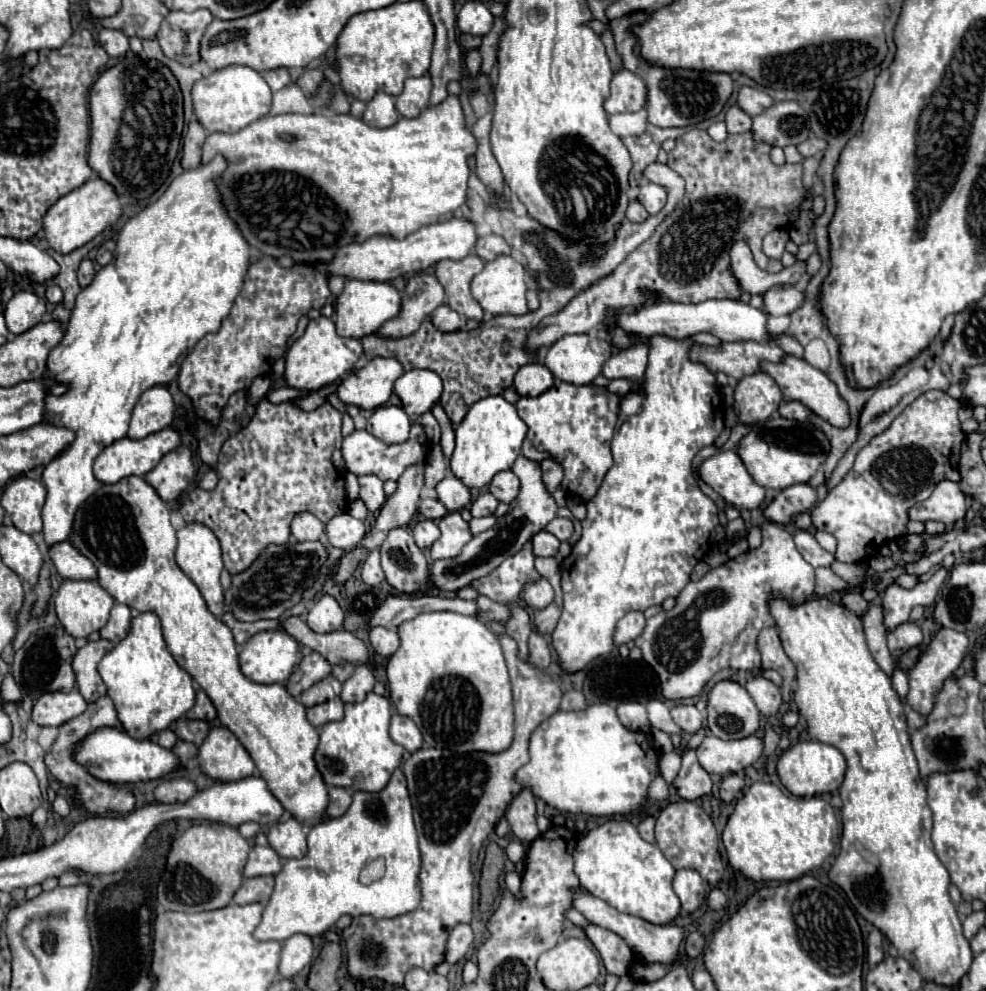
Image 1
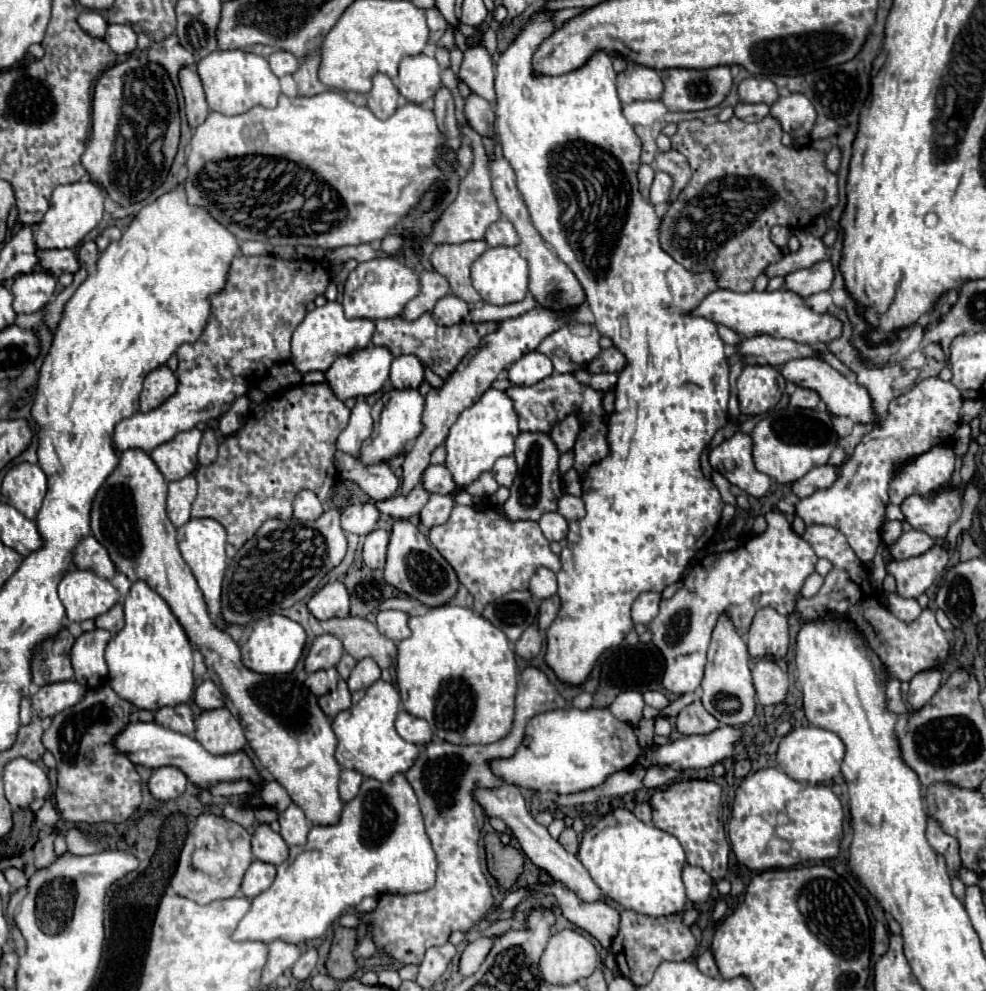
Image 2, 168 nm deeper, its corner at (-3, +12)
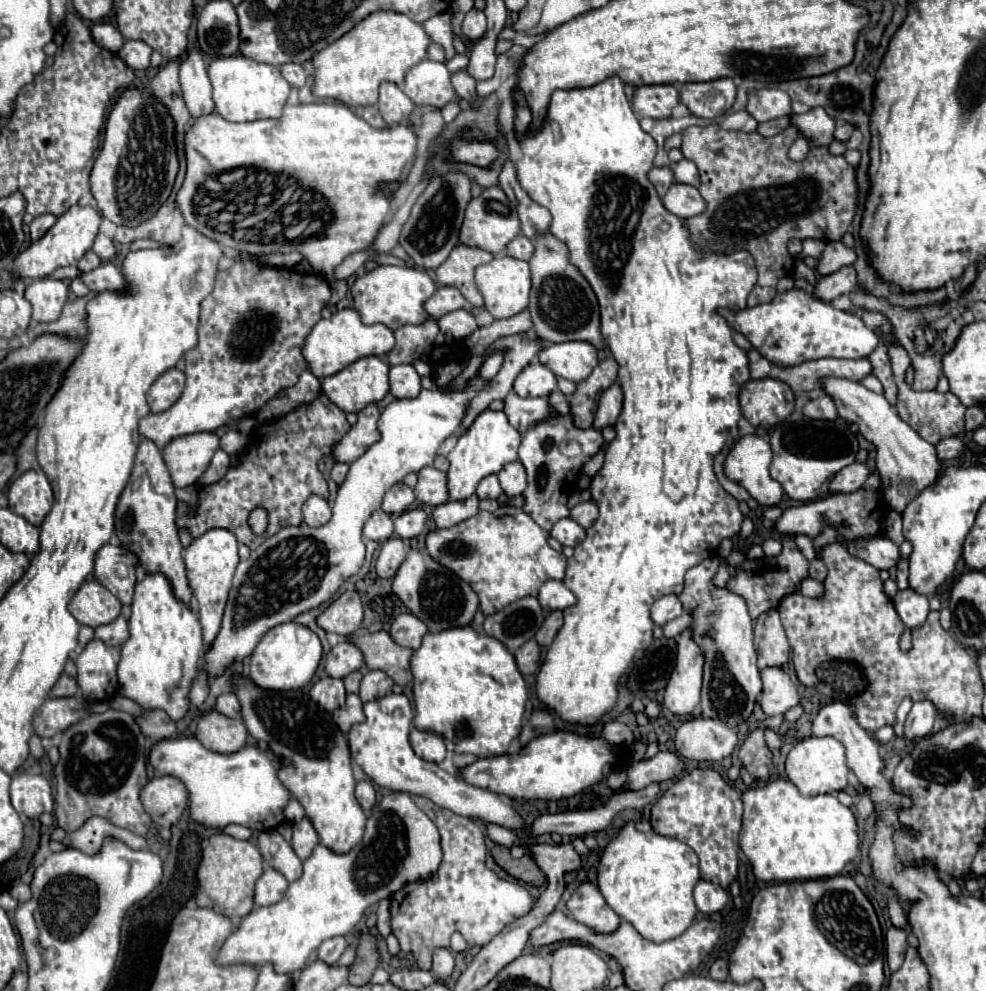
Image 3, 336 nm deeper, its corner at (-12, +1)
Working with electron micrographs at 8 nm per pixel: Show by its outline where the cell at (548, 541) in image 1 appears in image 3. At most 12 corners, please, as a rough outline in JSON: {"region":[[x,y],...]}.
{"region":[[571,518],[551,528],[551,536],[563,546],[583,542],[585,530]]}

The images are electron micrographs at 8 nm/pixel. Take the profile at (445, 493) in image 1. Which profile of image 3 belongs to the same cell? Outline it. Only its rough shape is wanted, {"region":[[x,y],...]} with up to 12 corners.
{"region":[[423,468],[415,486],[419,502],[439,506],[449,500],[447,474]]}

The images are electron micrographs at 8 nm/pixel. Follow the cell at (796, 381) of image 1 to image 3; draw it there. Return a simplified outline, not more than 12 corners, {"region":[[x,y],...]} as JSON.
{"region":[[823,378],[839,416],[877,448],[885,502],[903,514],[939,482],[933,444],[883,394]]}

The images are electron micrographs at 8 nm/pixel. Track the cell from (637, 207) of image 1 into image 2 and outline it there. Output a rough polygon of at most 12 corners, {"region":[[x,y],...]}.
{"region":[[642,165],[638,169],[640,193],[648,199],[654,181],[654,167]]}

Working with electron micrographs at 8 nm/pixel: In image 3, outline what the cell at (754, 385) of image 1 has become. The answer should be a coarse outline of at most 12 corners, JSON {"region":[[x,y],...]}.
{"region":[[749,380],[739,394],[757,426],[783,422],[795,396],[781,380]]}

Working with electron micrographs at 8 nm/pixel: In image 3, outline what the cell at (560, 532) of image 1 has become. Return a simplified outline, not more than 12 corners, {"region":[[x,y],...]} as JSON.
{"region":[[581,502],[571,508],[571,518],[583,528],[597,520],[595,502]]}

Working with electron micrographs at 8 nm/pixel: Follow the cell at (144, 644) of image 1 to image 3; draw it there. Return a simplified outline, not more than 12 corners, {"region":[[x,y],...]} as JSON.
{"region":[[163,574],[135,586],[121,696],[189,712],[203,654],[195,612]]}

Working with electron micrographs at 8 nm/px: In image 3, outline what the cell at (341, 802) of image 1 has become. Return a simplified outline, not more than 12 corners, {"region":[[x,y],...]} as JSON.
{"region":[[369,780],[357,782],[355,796],[369,814],[377,798]]}

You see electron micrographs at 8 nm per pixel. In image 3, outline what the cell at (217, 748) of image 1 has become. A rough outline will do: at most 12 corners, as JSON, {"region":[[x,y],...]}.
{"region":[[215,710],[195,736],[207,750],[235,754],[247,744],[243,720]]}

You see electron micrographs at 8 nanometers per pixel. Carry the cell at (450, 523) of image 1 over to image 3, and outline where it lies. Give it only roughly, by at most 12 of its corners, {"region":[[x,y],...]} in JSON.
{"region":[[521,508],[427,534],[485,616],[563,580],[567,558]]}

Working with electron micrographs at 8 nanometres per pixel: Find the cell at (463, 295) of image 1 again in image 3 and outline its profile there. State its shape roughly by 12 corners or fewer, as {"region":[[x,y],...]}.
{"region":[[455,246],[435,270],[437,284],[457,288],[475,308],[483,296],[475,268],[491,262],[481,248]]}

